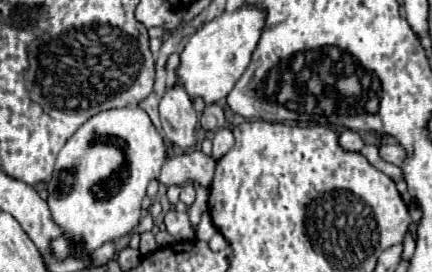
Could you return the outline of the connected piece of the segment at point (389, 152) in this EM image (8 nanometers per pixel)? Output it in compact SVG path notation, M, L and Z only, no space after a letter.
M383 143L383 145L379 145L379 157L381 157L383 161L401 165L401 161L405 159L405 151L403 151L401 145L397 145L397 143Z

